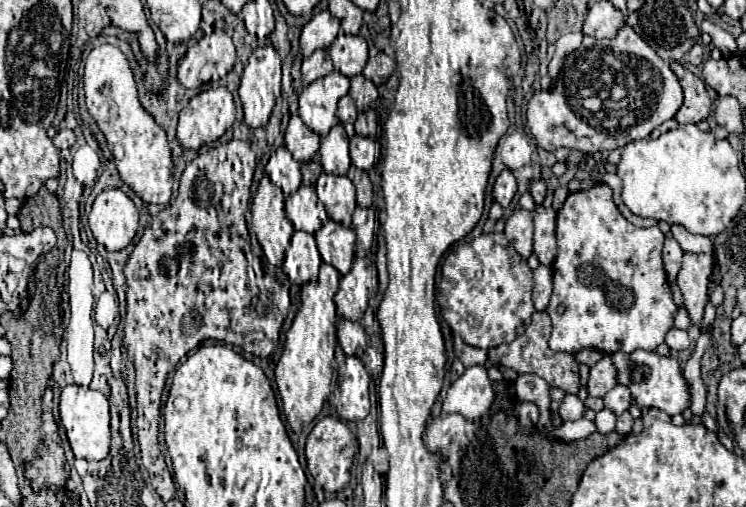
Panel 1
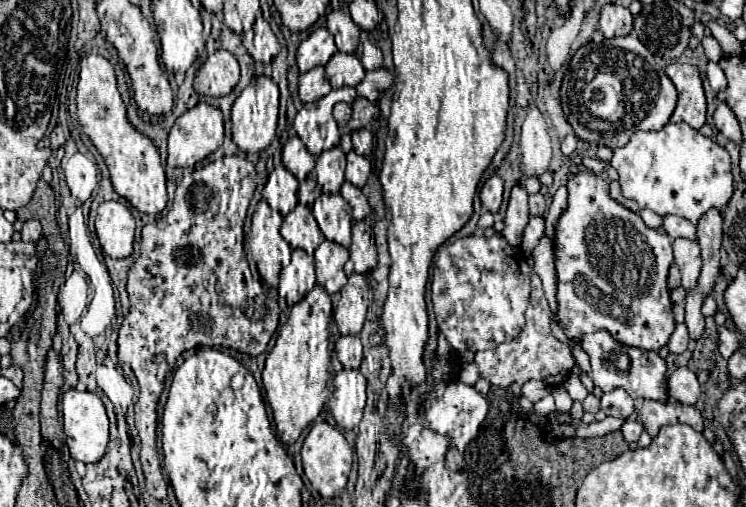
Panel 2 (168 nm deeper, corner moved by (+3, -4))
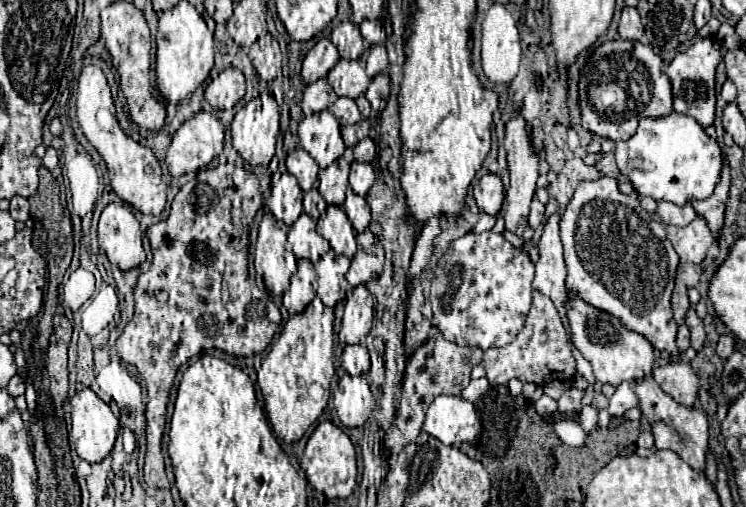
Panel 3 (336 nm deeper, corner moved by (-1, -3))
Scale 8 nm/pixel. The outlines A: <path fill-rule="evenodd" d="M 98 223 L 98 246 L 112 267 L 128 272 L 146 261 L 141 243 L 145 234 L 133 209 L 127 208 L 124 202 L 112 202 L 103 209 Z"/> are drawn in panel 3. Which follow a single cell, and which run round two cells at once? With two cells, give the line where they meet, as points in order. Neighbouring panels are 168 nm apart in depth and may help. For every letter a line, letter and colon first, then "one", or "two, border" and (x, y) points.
A: one

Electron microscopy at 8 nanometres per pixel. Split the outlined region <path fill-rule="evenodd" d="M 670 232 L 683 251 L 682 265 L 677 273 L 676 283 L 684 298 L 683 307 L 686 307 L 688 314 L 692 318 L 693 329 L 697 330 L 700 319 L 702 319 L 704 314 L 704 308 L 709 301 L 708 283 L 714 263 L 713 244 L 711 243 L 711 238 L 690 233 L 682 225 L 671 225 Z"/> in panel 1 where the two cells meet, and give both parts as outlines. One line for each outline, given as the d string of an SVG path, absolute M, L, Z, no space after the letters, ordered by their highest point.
M671 225L670 234L678 241L683 252L690 253L713 253L711 238L705 235L690 233L682 225Z
M683 252L676 283L684 298L683 307L686 307L692 318L694 330L699 328L704 308L709 301L708 283L713 263L714 253Z

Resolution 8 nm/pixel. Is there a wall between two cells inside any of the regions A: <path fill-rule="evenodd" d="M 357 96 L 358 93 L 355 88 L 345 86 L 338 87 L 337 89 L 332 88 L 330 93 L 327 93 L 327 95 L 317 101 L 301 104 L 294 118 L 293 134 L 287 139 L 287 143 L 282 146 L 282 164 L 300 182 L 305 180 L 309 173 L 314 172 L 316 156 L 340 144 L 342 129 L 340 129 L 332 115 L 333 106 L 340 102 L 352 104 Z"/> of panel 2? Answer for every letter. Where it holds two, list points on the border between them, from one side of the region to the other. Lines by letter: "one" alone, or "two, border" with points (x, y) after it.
A: two, border (293, 133), (304, 145), (315, 156)

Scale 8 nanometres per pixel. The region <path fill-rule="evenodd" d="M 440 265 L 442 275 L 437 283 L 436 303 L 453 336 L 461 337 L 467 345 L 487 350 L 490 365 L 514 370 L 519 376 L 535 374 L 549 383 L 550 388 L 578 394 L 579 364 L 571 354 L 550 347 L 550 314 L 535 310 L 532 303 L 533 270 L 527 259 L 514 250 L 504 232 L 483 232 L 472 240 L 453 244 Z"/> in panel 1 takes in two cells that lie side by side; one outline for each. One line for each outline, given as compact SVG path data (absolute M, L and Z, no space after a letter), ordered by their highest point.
M483 232L472 240L463 239L453 244L440 261L440 265L442 275L437 283L436 303L444 321L452 329L453 336L461 337L464 343L472 347L490 350L502 343L514 341L530 325L532 313L535 311L535 305L532 303L533 270L527 259L523 259L514 250L504 232Z
M535 310L532 313L531 322L522 335L516 337L510 343L502 343L498 347L487 350L487 360L490 365L506 367L514 370L519 376L525 374L535 374L542 377L550 388L563 389L567 394L578 394L581 388L578 376L579 364L567 352L553 351L549 340L552 334L552 320L550 314L544 311Z

